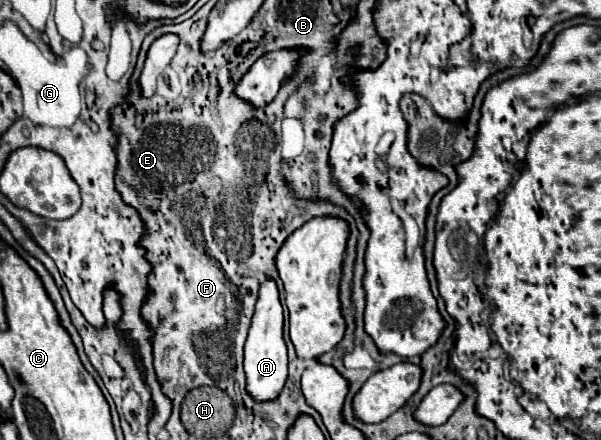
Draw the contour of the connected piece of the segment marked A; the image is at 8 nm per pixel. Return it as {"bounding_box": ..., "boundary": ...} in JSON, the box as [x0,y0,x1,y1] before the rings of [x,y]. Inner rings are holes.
{"bounding_box":[244,280,288,402],"boundary":[[[266,280],[260,286],[260,296],[256,304],[256,312],[252,318],[252,326],[244,346],[244,372],[246,372],[246,392],[256,402],[276,400],[288,378],[288,356],[284,342],[284,316],[282,304],[278,300],[278,290],[274,280]]]}

